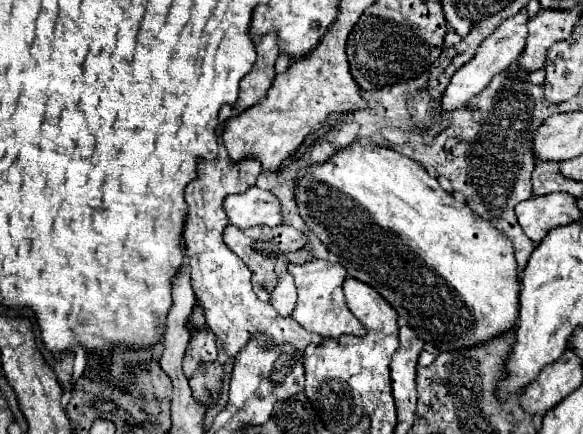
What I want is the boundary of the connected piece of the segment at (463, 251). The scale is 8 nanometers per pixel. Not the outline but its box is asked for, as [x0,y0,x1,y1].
[296,142,518,352]

